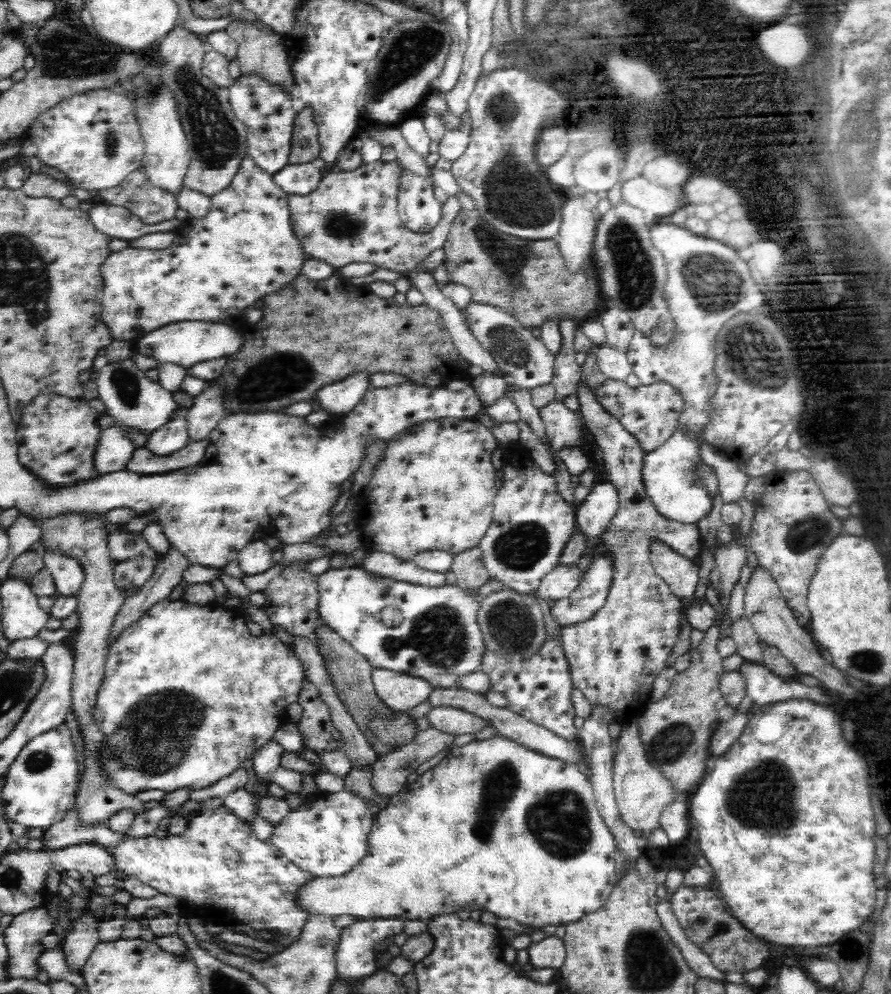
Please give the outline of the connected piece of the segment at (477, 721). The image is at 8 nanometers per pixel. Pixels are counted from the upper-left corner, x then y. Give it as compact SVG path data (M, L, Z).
M454 707L430 709L426 719L428 719L430 728L454 737L459 735L476 735L480 730L484 730L484 728L488 728L491 725L489 721L471 712Z

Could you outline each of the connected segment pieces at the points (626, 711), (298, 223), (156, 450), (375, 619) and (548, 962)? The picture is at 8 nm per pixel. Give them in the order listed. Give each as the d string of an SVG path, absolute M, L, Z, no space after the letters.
M581 380L576 386L580 415L585 428L589 431L592 441L596 442L598 453L602 456L604 472L610 478L608 482L616 488L618 493L618 508L610 526L606 527L600 538L600 555L611 557L614 565L610 594L597 613L577 625L566 625L561 629L561 645L564 647L565 658L568 661L570 678L573 686L582 690L586 700L594 705L604 705L615 713L615 720L620 726L634 720L650 702L652 682L665 668L672 648L676 644L680 632L683 607L681 600L672 593L669 585L659 578L650 560L650 549L654 540L662 541L676 553L692 560L697 560L702 553L702 539L698 526L689 523L670 521L662 517L653 502L646 494L644 479L642 478L642 460L645 451L641 449L637 439L627 431L597 400L594 388L586 386Z
M380 161L368 166L361 165L356 170L332 171L323 176L318 188L308 196L289 195L292 228L300 237L308 259L325 260L335 269L346 264L370 263L378 268L388 268L403 276L408 276L414 269L423 264L426 257L443 248L450 227L461 208L458 193L448 197L441 206L440 220L432 231L414 235L404 225L397 213L398 180L401 166L397 162L382 164Z
M178 405L176 412L172 414L165 425L149 433L145 447L152 454L164 456L164 454L172 454L172 452L180 450L182 446L190 444L186 422L187 412L186 406Z
M353 566L328 569L318 578L319 619L333 632L348 642L373 669L386 669L400 674L420 677L436 689L459 686L461 676L480 669L487 649L483 632L478 623L480 603L488 595L506 589L506 586L490 578L478 589L466 591L458 585L422 586L407 581L396 581L367 573Z
M548 935L537 943L533 942L527 948L527 953L527 968L536 970L541 968L558 969L565 961L565 943L554 935Z

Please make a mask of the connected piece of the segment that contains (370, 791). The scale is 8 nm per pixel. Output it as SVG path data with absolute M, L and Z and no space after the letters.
M350 764L350 770L346 772L345 789L357 794L368 803L376 803L380 810L388 804L388 796L380 796L373 787L373 764L356 766Z

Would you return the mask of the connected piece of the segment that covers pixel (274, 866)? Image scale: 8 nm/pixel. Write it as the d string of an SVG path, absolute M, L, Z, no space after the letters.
M224 806L214 810L204 808L188 821L184 834L177 837L166 835L160 839L155 835L132 839L124 834L114 833L106 823L82 823L80 815L72 809L60 822L47 828L40 841L40 847L44 850L58 850L77 844L103 846L114 858L115 867L125 872L128 878L138 878L160 893L175 896L181 901L182 909L187 915L199 916L205 923L224 924L255 932L266 931L272 936L292 936L296 940L309 916L301 909L300 902L297 902L297 892L306 881L312 881L315 876L286 859L271 842L262 842L250 825L246 825Z

